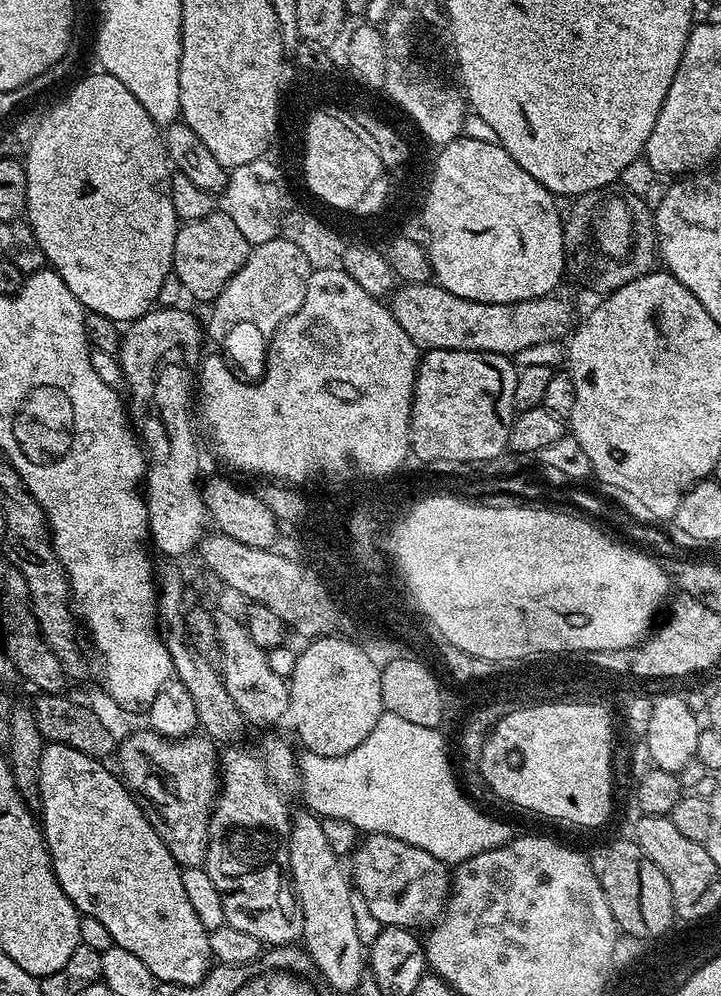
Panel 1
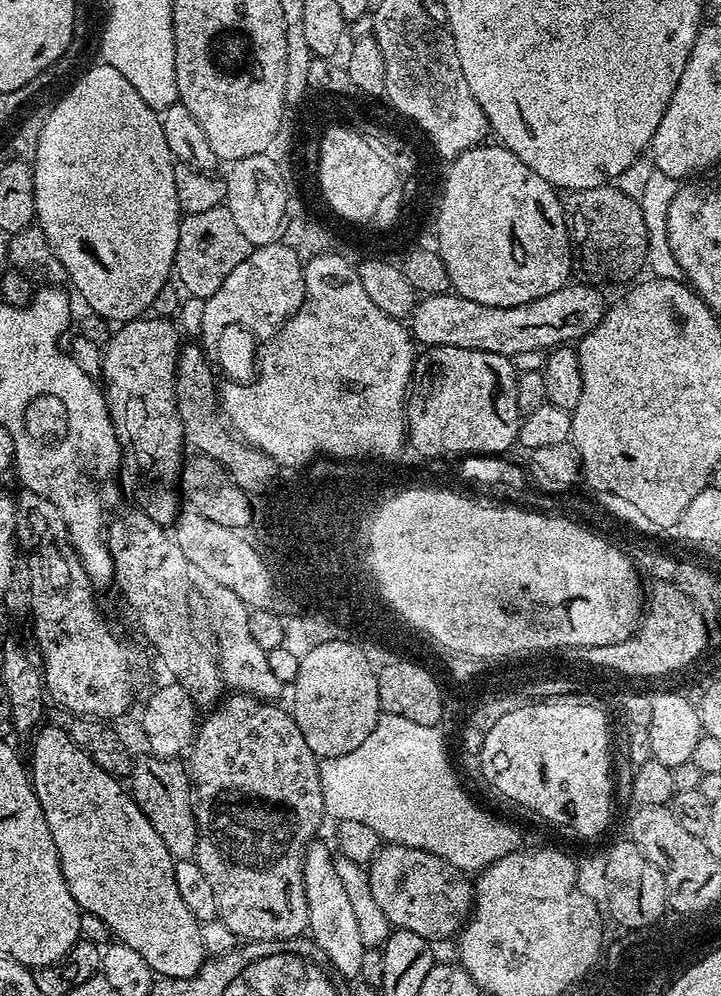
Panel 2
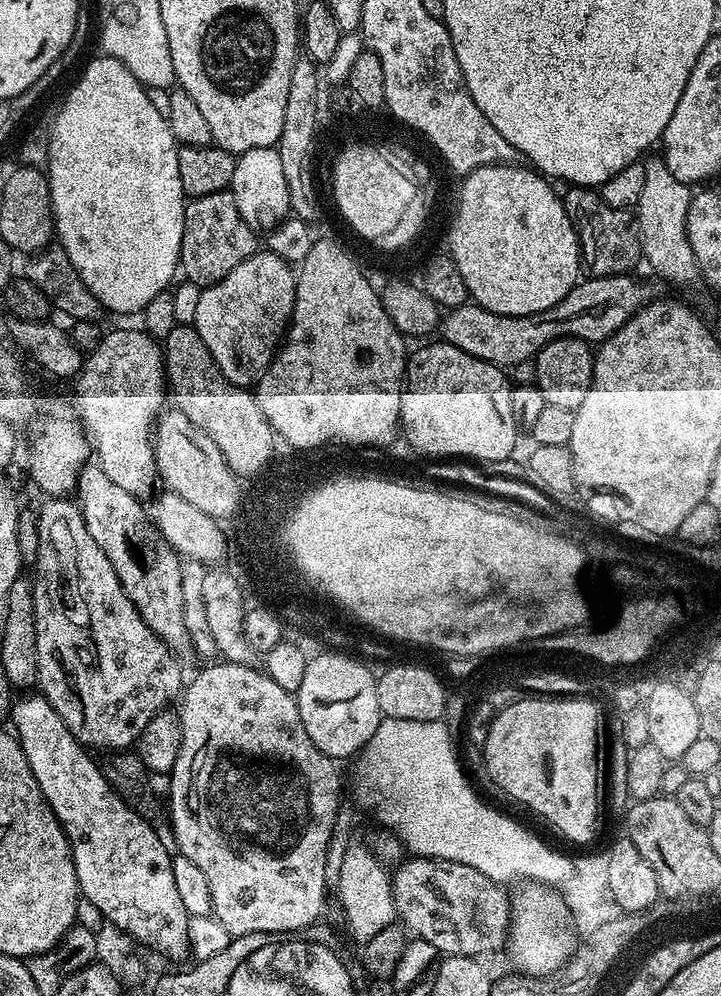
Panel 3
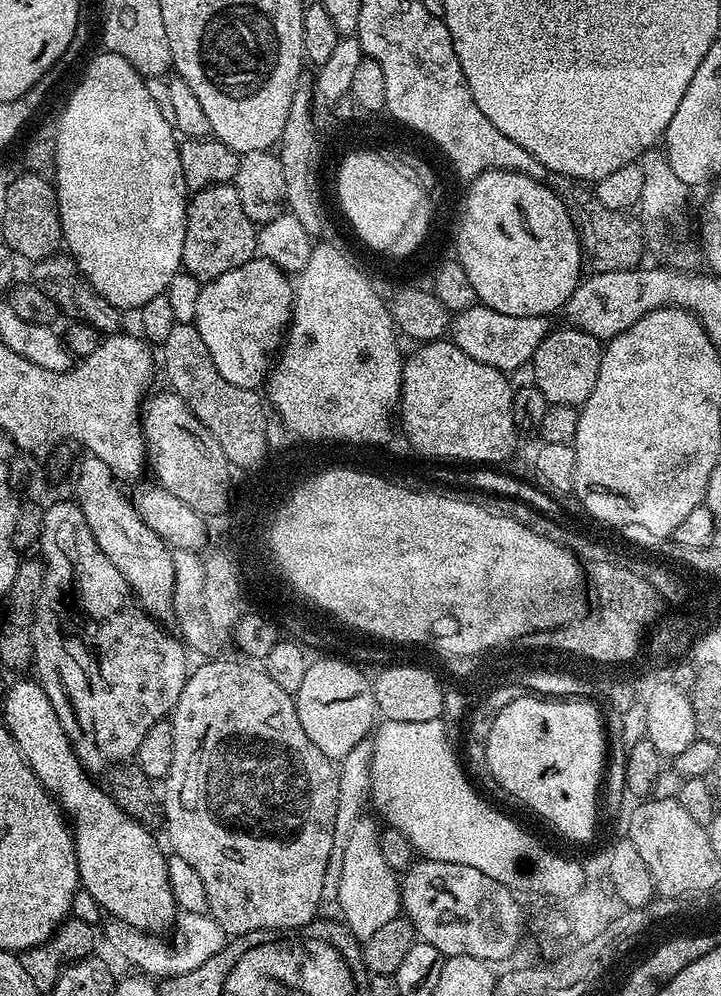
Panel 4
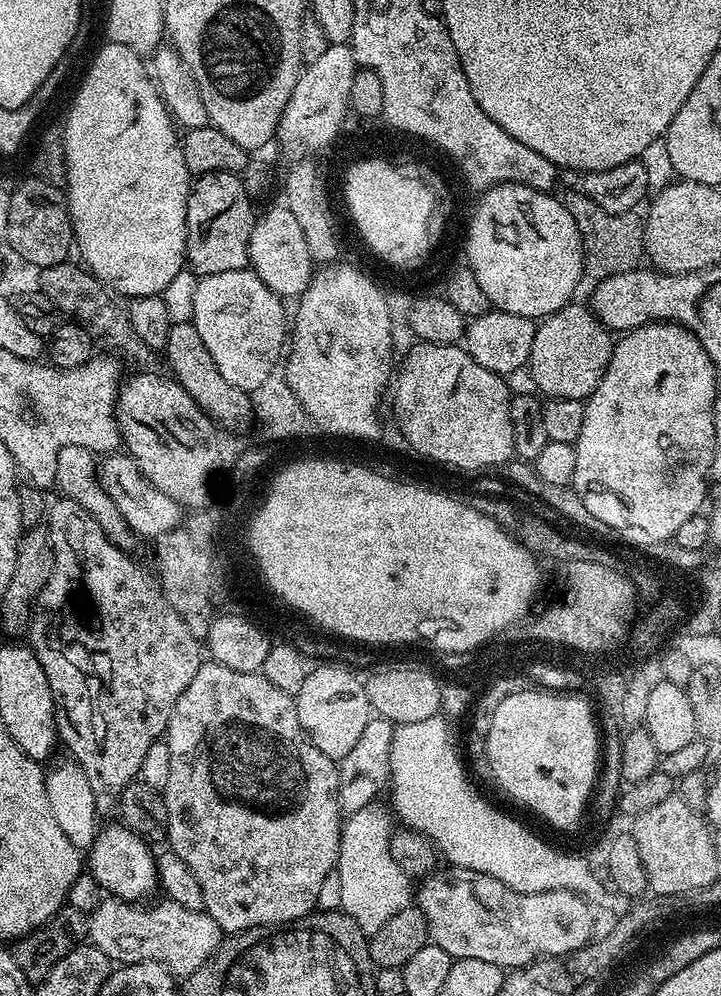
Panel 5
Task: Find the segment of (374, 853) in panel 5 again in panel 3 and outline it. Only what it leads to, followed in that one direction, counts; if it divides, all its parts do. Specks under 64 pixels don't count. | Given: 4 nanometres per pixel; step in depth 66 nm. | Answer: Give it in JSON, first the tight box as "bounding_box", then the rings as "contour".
{"bounding_box":[334,846,398,942],"contour":[[[350,846],[342,859],[342,868],[334,890],[340,895],[340,906],[344,910],[344,918],[352,930],[352,936],[357,942],[365,942],[381,933],[387,927],[395,925],[398,917],[392,898],[392,886],[385,865],[369,855],[365,847]]]}

